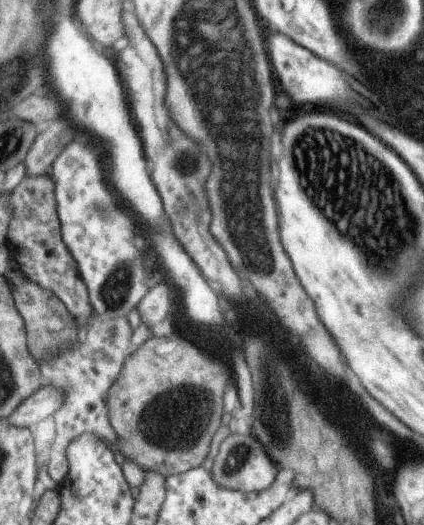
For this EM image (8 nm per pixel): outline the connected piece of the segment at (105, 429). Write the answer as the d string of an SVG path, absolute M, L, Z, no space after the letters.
M79 345L78 348L70 352L61 352L56 356L51 356L40 364L44 383L52 384L54 387L60 388L63 393L67 393L66 403L52 413L58 437L54 439L50 463L46 465L47 473L57 485L63 482L63 479L67 476L69 466L66 450L72 440L82 434L91 433L99 435L111 444L117 443L117 431L113 428L109 419L108 395L121 374L125 362L125 359L122 359L122 353L120 353L120 357L114 355L114 361L108 361L108 377L98 377L102 373L104 361L96 360L96 357L90 355L85 347Z

